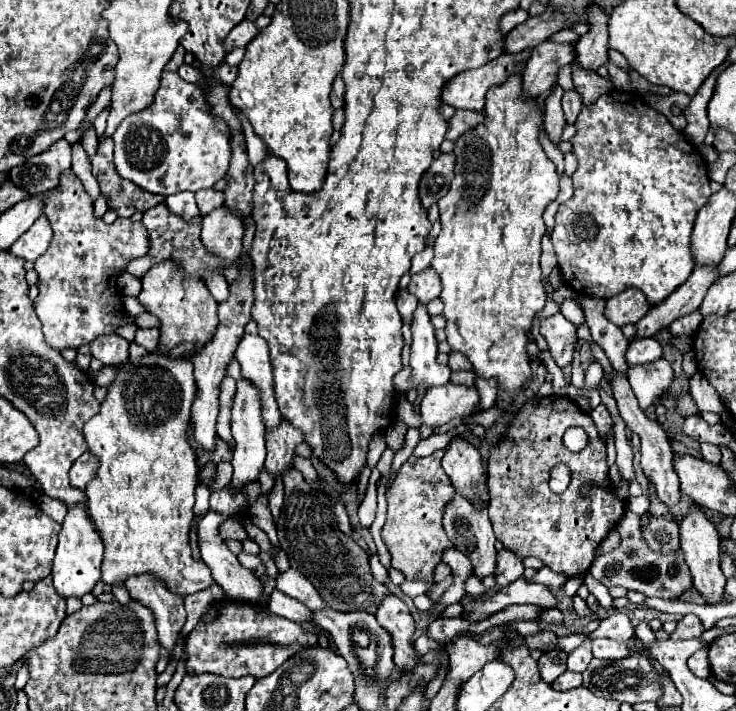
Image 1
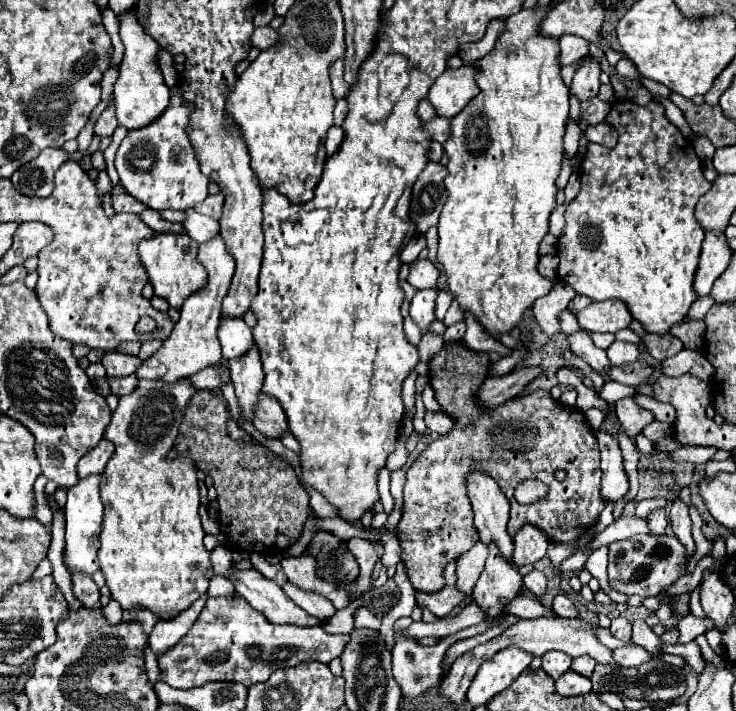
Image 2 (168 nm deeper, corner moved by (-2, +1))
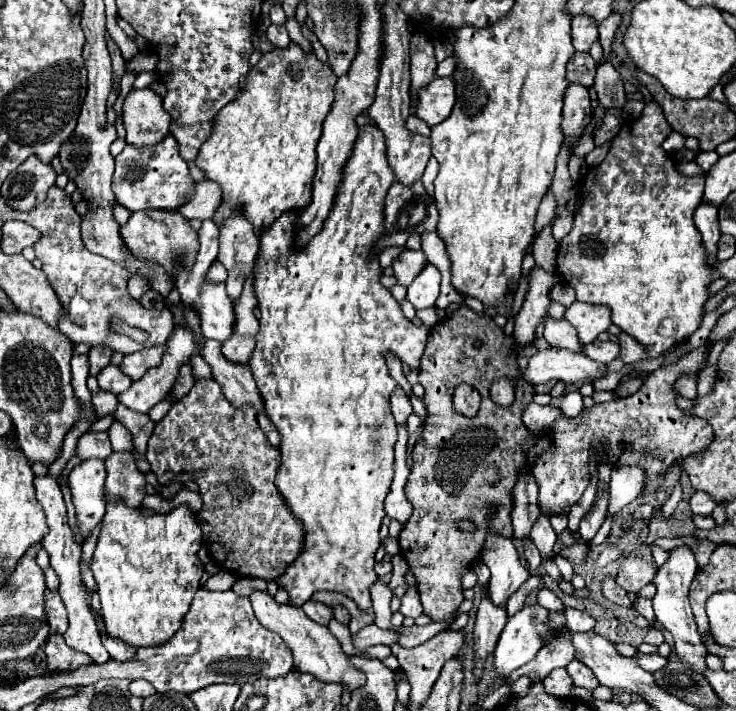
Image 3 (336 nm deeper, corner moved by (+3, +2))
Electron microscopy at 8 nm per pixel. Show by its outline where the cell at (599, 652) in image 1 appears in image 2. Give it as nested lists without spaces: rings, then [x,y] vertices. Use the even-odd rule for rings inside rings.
[[[631,644],[625,648],[613,650],[613,658],[621,666],[641,666],[641,664],[649,662],[653,658],[653,654],[649,654],[647,650],[641,650],[641,646],[637,646],[637,644]]]

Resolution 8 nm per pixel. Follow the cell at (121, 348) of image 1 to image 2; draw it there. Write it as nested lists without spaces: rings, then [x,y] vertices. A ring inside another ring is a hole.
[[[113,350],[113,352],[105,352],[101,364],[105,366],[109,378],[125,378],[125,376],[135,374],[141,362],[137,356],[129,356],[129,354],[121,354]]]

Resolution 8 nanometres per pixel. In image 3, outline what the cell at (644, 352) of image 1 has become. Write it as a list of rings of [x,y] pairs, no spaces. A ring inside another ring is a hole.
[[[592,341],[590,345],[586,345],[584,353],[600,363],[612,363],[620,357],[620,345],[616,341]]]

